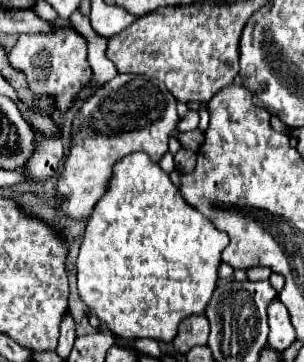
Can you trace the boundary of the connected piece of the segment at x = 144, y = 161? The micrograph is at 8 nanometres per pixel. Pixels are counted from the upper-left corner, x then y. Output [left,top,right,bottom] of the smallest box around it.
[76,153,228,341]

